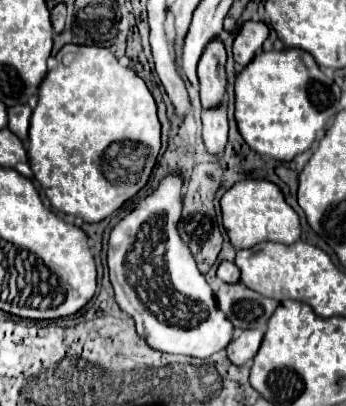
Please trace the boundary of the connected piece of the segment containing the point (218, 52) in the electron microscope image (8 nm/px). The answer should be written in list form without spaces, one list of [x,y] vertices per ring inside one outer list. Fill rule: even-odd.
[[[222,38],[210,40],[206,46],[206,52],[202,54],[202,60],[198,62],[198,78],[200,78],[200,100],[204,108],[214,108],[220,102],[224,102],[226,94],[226,52]]]

